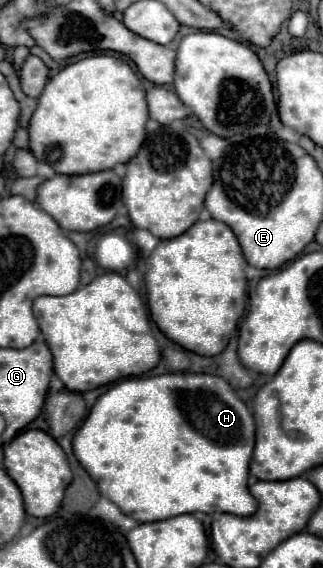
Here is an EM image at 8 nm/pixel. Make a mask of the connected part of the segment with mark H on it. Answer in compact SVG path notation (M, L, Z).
M161 374L161 376L151 376L151 378L127 378L117 382L113 388L109 388L105 394L101 394L91 408L89 416L77 430L73 438L73 452L81 466L91 474L91 478L97 482L97 488L101 496L109 498L113 504L121 508L123 514L139 520L139 522L157 522L157 520L167 520L179 514L193 514L193 512L229 512L235 516L251 516L257 510L255 498L251 498L249 488L247 488L247 478L249 478L249 460L253 452L253 442L255 442L255 422L247 406L237 398L233 388L219 376L209 376L209 374Z

